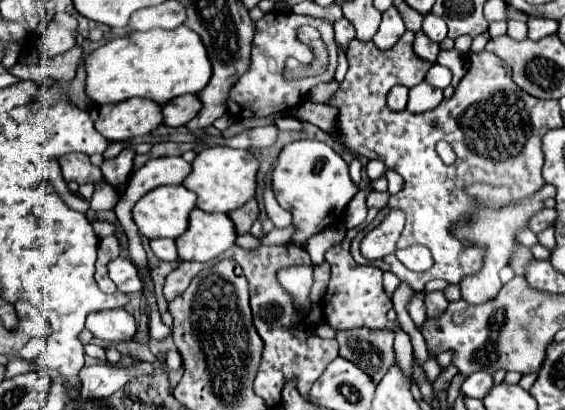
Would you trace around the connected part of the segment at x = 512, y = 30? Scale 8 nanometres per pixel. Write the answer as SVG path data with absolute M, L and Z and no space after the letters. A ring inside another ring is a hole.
M509 21L507 35L517 39L517 41L523 41L523 39L527 39L527 25L521 23L521 21Z

